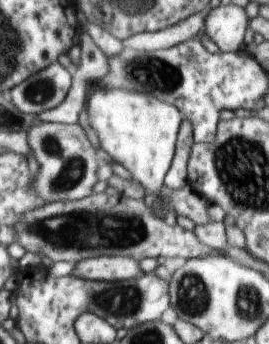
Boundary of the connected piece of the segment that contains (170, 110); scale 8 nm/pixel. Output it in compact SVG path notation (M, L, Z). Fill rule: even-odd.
M96 87L87 96L88 119L101 148L122 165L149 195L160 193L176 155L179 131L185 120L183 112L173 103L160 101L135 89Z

